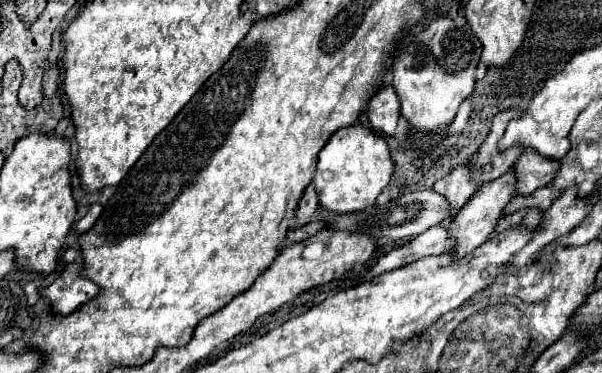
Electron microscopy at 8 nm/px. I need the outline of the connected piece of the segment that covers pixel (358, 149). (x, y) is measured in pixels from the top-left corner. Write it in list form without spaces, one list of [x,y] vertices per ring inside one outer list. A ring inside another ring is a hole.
[[[351,125],[335,131],[327,145],[321,149],[313,181],[315,191],[319,195],[319,203],[327,211],[353,213],[373,205],[379,193],[389,185],[391,175],[393,163],[385,139],[369,127]]]

